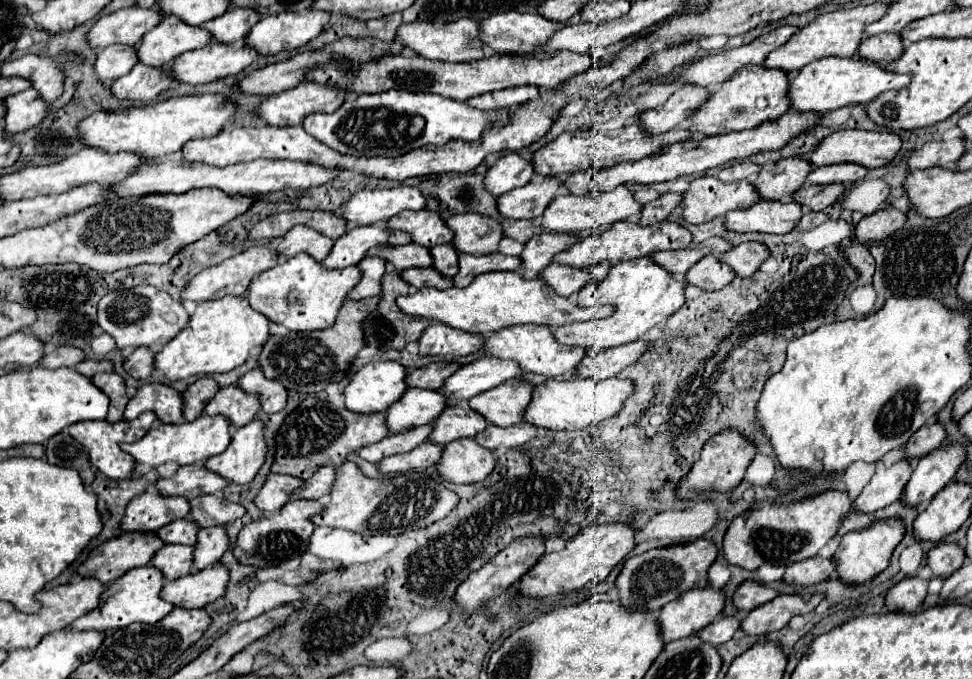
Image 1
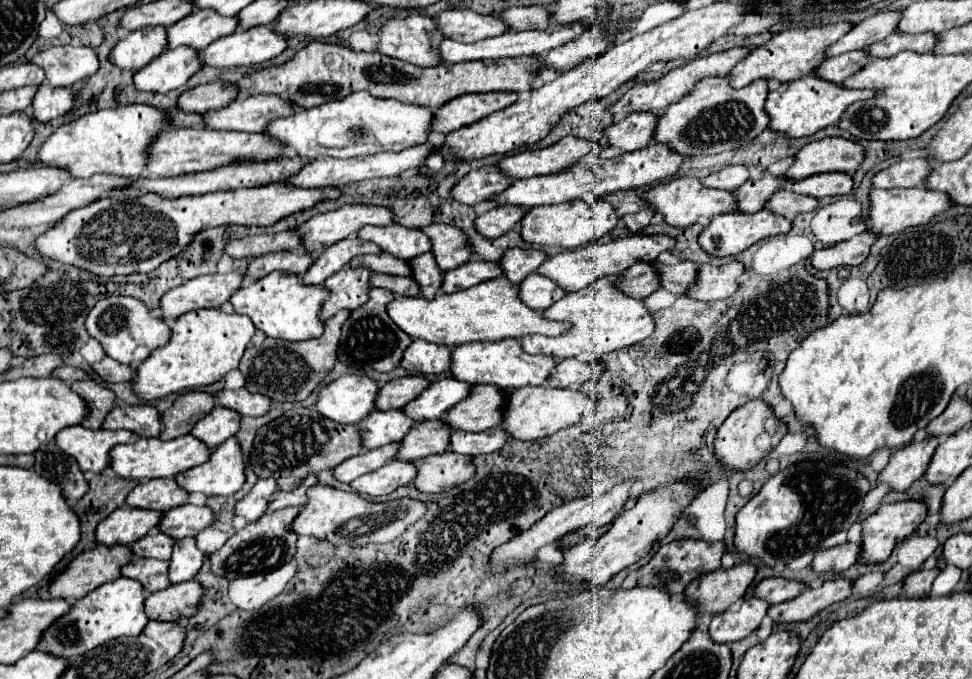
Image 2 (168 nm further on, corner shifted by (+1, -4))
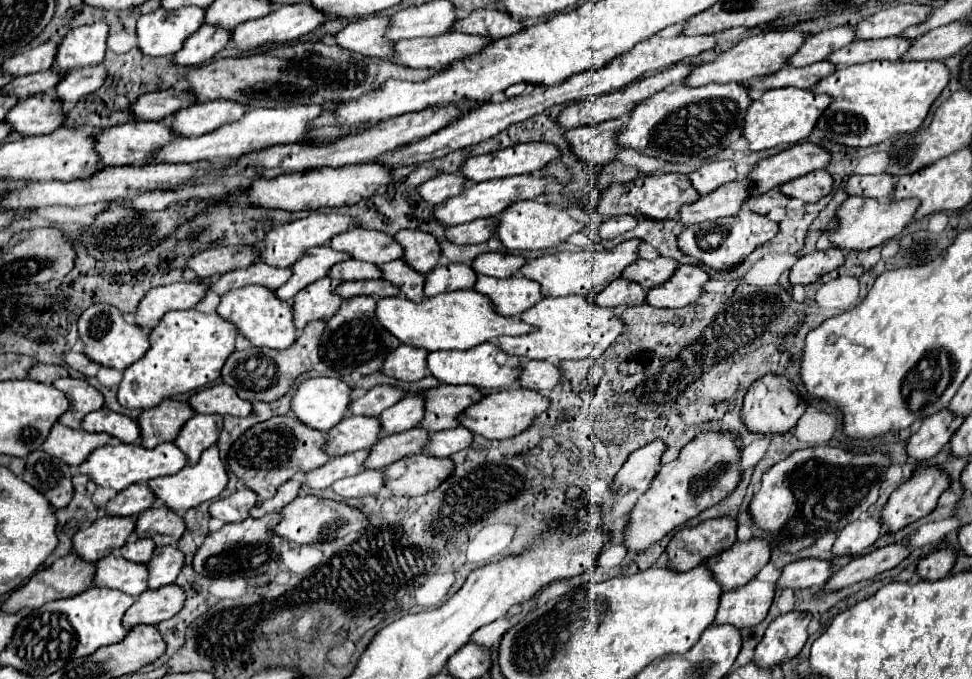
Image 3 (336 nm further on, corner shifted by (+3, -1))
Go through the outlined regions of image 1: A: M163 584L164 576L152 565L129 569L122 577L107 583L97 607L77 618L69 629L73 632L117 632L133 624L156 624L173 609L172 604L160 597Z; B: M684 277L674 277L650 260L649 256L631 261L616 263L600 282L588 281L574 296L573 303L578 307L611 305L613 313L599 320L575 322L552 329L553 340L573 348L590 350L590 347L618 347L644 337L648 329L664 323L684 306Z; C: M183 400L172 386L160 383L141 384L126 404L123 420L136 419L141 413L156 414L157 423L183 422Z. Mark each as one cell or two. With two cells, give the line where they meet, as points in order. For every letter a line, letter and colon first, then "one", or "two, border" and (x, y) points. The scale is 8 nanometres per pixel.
A: one
B: one
C: one

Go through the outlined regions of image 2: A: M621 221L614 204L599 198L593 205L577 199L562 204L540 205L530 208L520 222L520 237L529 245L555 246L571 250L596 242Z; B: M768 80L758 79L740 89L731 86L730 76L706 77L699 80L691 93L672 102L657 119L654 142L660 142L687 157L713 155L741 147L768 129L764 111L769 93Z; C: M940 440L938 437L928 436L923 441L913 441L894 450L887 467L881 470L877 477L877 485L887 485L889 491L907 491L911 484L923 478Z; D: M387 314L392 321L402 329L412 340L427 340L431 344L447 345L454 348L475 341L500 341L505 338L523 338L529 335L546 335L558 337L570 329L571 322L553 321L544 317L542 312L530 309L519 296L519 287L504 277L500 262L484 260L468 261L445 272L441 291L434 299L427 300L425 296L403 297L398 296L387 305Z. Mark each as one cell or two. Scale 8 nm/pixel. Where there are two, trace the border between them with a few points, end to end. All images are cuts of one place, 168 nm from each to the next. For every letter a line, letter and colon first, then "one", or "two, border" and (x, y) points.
A: one
B: one
C: one
D: two, border (503, 276), (478, 282), (451, 293), (441, 291)

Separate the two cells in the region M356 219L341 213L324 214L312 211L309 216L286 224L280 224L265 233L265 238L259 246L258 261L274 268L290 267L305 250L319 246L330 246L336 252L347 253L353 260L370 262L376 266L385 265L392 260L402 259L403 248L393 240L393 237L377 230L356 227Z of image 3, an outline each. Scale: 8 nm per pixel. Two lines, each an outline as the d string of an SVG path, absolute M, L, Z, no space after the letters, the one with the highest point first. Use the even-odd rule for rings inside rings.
M312 211L309 216L286 224L280 224L272 228L270 232L265 233L265 238L259 246L258 261L273 266L274 268L290 267L297 261L305 250L326 245L331 238L337 234L345 233L349 227L356 225L356 219L341 213L324 214L318 211Z
M356 226L349 227L345 233L337 234L326 242L326 246L336 252L347 253L353 260L370 262L378 267L403 257L403 248L393 237Z

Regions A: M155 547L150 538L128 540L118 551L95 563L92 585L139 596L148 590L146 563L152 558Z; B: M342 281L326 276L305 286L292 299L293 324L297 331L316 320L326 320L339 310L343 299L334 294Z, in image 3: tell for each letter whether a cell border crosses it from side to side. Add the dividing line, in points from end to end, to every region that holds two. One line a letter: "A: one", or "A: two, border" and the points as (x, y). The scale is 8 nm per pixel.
A: two, border (118, 551), (121, 556), (130, 561), (145, 564)
B: one

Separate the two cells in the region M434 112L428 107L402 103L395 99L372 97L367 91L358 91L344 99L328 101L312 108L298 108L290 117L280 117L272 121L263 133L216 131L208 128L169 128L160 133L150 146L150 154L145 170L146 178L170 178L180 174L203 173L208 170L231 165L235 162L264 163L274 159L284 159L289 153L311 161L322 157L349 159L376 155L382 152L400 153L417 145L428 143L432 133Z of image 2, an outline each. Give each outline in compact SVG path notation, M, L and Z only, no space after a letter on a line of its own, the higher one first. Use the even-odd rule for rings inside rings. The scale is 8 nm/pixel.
M358 91L323 105L298 108L290 117L272 121L264 133L285 144L289 153L308 161L322 157L349 159L382 152L400 153L427 144L433 117L434 112L428 107L372 97L367 91Z
M169 128L166 132L160 133L150 146L150 154L145 170L146 178L170 178L178 177L180 174L203 173L208 170L231 165L235 162L264 163L274 159L284 159L288 155L285 144L279 140L263 133L248 133L235 131L216 131L208 128Z

